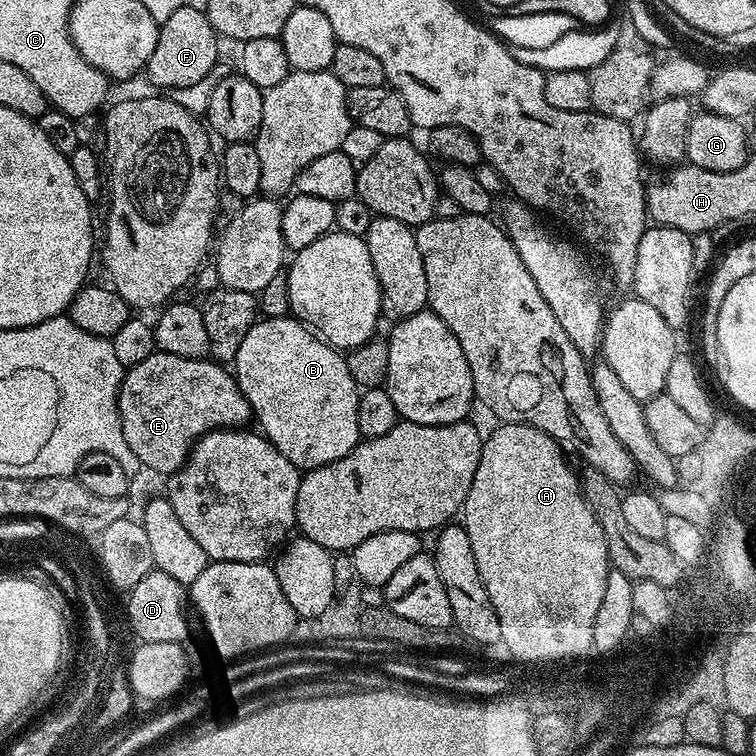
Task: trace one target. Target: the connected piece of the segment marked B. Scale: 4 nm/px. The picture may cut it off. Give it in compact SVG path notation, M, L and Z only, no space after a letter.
M291 315L257 319L242 346L238 346L234 375L246 402L250 402L255 423L260 423L259 431L283 456L290 458L295 468L307 470L333 464L354 451L360 443L358 406L361 389L354 378L350 378L347 359Z

